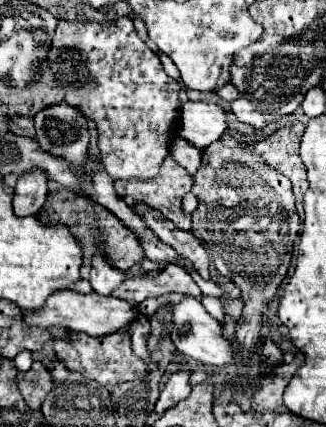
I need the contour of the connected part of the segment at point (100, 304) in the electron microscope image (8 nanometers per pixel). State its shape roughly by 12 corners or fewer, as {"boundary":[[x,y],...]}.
{"boundary":[[54,292],[30,326],[88,336],[128,328],[136,308],[96,292]]}

